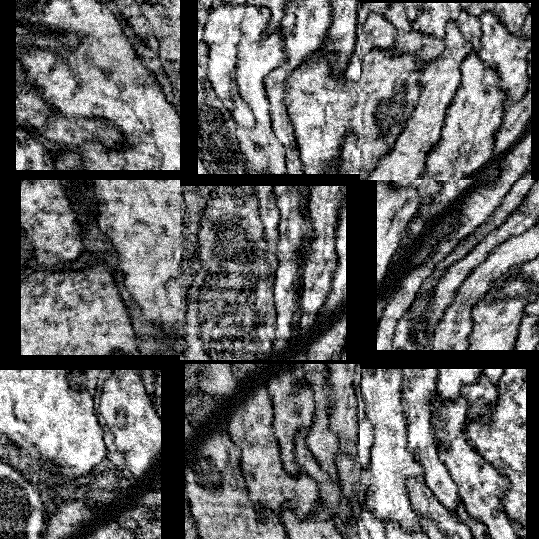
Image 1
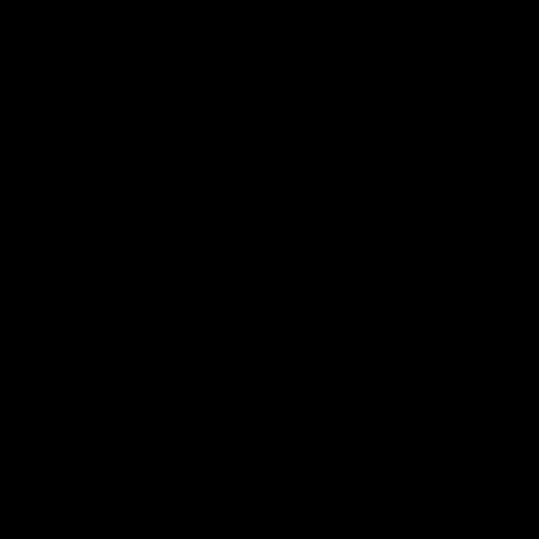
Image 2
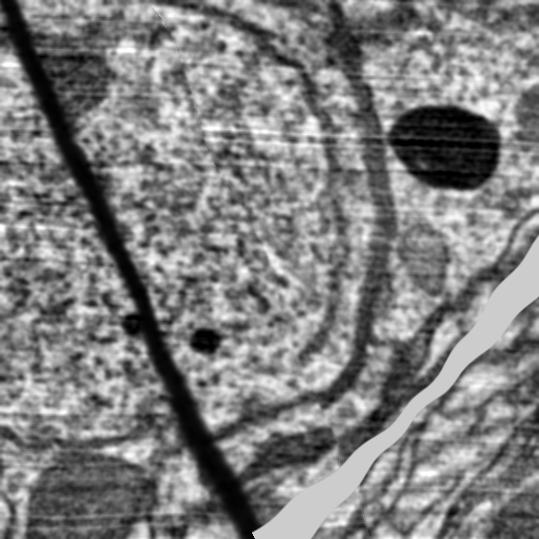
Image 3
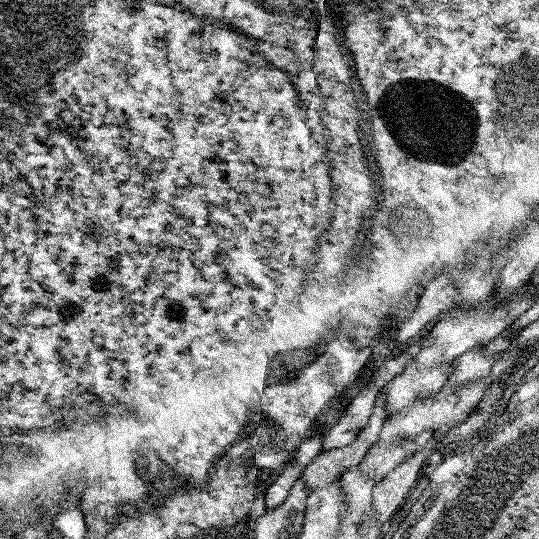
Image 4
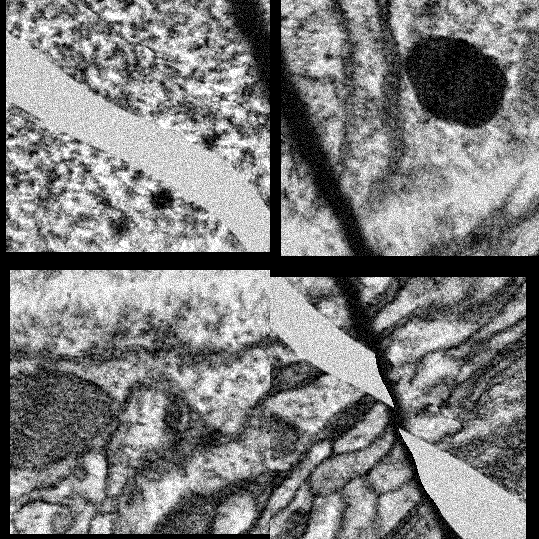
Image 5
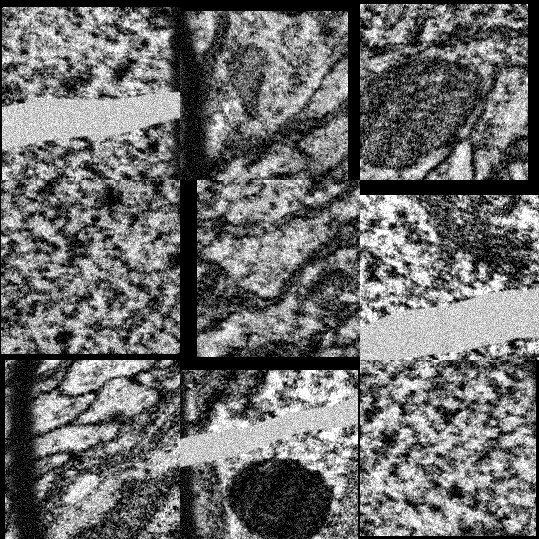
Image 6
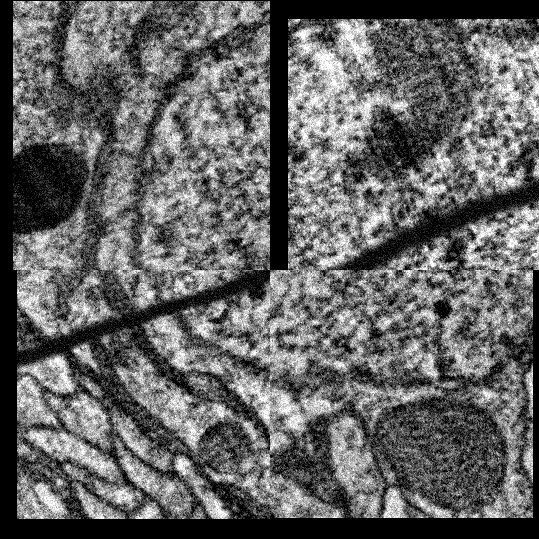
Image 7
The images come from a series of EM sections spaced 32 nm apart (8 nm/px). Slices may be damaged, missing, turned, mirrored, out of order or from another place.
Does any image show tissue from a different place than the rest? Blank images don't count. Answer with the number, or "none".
1

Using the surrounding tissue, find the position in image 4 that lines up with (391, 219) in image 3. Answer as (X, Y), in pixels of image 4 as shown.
(378, 192)

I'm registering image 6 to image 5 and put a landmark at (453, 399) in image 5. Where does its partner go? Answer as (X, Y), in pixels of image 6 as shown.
(135, 424)

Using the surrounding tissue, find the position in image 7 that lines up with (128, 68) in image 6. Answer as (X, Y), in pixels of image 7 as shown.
(238, 112)

